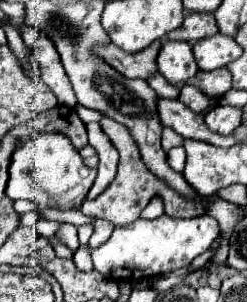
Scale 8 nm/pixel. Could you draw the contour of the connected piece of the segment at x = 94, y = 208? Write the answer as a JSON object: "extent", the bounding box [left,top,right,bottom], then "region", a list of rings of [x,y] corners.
{"extent":[81,118,205,226],"region":[[[103,118],[101,122],[101,128],[103,132],[109,136],[109,140],[113,142],[113,146],[117,148],[119,152],[119,172],[115,176],[115,180],[95,198],[95,200],[87,200],[83,202],[81,206],[81,212],[85,216],[95,216],[95,218],[103,218],[103,220],[109,220],[113,222],[113,226],[127,226],[131,222],[135,222],[143,208],[149,204],[149,200],[153,196],[161,196],[163,198],[163,204],[165,204],[165,214],[169,216],[177,216],[177,218],[195,218],[195,216],[201,216],[205,214],[201,210],[201,206],[197,206],[197,202],[185,202],[185,198],[181,198],[173,188],[165,186],[165,182],[161,182],[155,174],[151,174],[147,170],[147,166],[143,164],[141,160],[141,154],[137,150],[137,142],[133,140],[131,132],[127,126],[123,126],[121,122],[115,122],[111,118]]]}

